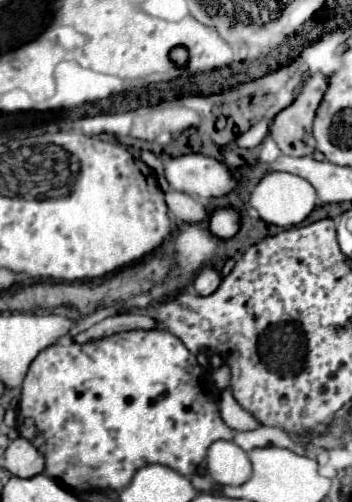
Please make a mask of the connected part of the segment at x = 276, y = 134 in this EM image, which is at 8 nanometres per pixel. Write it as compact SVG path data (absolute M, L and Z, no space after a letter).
M309 77L303 83L303 89L299 97L283 109L273 125L271 125L271 137L277 141L279 149L285 155L291 157L303 157L303 155L313 155L315 151L315 139L313 139L313 119L315 113L323 101L325 89L327 89L327 77Z

